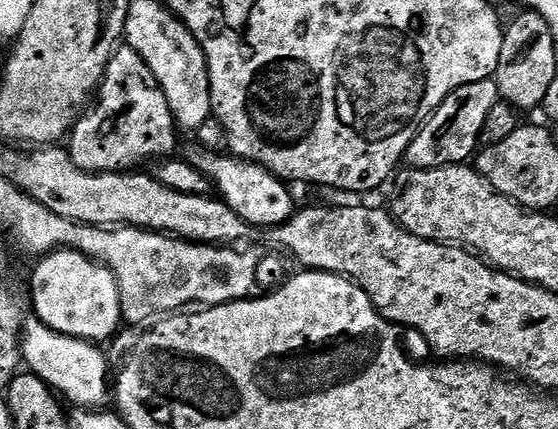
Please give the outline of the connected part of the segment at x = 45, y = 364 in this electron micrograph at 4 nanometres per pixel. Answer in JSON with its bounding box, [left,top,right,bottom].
[21,319,111,410]

